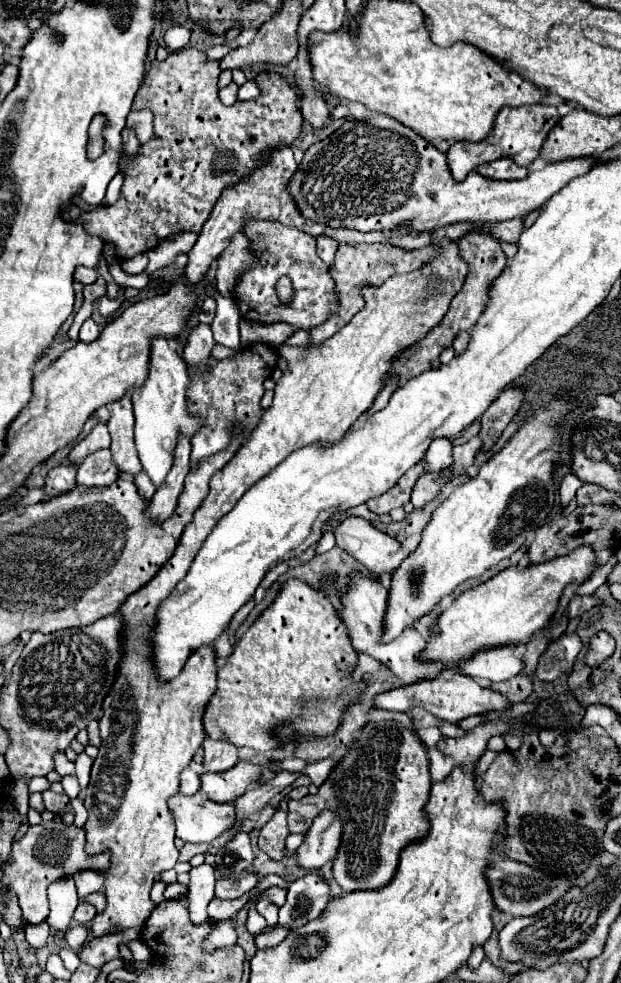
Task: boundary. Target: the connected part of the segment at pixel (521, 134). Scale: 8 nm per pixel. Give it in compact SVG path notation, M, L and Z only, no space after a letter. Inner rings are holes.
M531 104L531 106L517 106L517 108L501 108L501 112L495 118L495 126L491 130L491 134L481 140L481 142L467 142L461 140L455 146L451 146L451 150L447 152L447 160L449 160L449 168L455 180L465 180L465 176L475 170L481 164L493 162L501 156L509 156L515 160L515 164L519 166L529 166L537 156L539 150L549 134L549 130L559 122L557 110L555 106L545 106L545 104Z

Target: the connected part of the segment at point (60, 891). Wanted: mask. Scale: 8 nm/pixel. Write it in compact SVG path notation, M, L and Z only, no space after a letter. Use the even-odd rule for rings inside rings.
M73 878L55 880L47 888L47 898L49 898L49 908L51 908L51 912L47 916L47 924L57 932L65 932L69 928L69 922L73 918L77 904L79 904Z

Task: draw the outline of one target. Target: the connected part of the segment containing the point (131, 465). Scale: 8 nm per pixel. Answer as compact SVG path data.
M125 392L123 398L107 404L111 418L107 422L109 432L111 432L111 452L113 460L117 460L117 466L121 472L137 474L141 472L141 462L137 458L135 442L133 442L133 406L131 406L131 396Z

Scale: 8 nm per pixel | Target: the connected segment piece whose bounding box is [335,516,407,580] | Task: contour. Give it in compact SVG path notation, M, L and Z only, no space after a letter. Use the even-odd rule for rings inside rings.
M349 516L337 526L335 538L337 546L359 560L377 580L383 574L393 574L403 558L407 558L407 552L393 536L379 532L367 520L357 516Z

